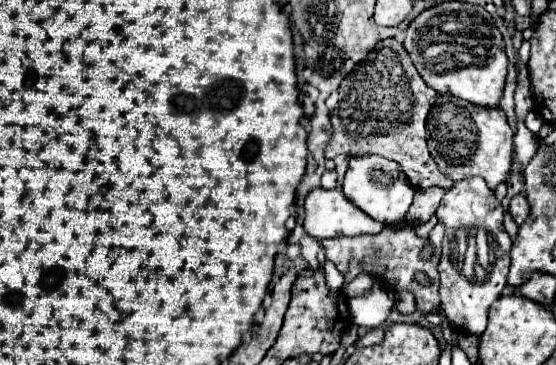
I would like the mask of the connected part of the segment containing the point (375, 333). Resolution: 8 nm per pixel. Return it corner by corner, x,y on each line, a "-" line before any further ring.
374,328
369,330
366,335
358,339
355,343
356,347
372,346
376,343
380,343
384,338
384,331
382,328

